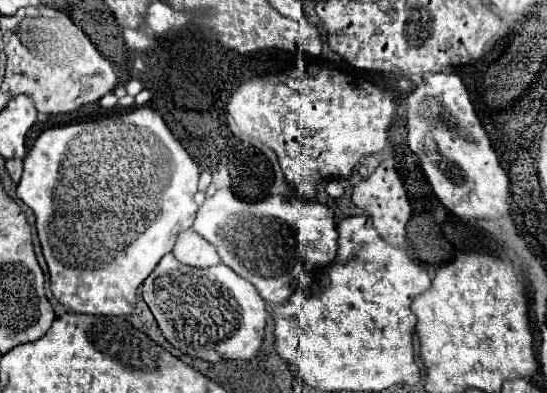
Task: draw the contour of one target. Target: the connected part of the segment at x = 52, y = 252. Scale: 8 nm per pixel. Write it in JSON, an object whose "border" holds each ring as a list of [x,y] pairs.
{"border":[[[151,109],[151,129],[155,129],[155,137],[163,141],[163,149],[171,153],[171,181],[167,181],[167,189],[163,189],[163,197],[159,197],[159,217],[155,217],[155,221],[151,221],[151,225],[147,225],[147,229],[139,233],[139,237],[135,237],[135,229],[127,229],[127,225],[123,225],[123,221],[115,221],[115,217],[91,217],[91,209],[87,209],[87,201],[75,201],[75,197],[59,197],[59,185],[55,185],[55,181],[59,181],[59,173],[63,173],[63,165],[59,165],[59,161],[63,161],[63,153],[67,153],[67,145],[71,145],[71,137],[79,133],[79,123],[43,131],[37,137],[35,145],[27,151],[27,157],[23,161],[25,169],[23,169],[21,185],[17,185],[17,197],[25,205],[29,205],[37,217],[35,225],[51,275],[51,293],[67,311],[91,313],[91,315],[131,315],[137,305],[135,299],[137,287],[145,281],[147,275],[151,275],[157,261],[173,249],[177,235],[189,229],[195,221],[197,205],[193,201],[193,195],[197,193],[199,167],[183,149],[183,145],[173,137],[161,115],[155,113],[153,109]]]}

